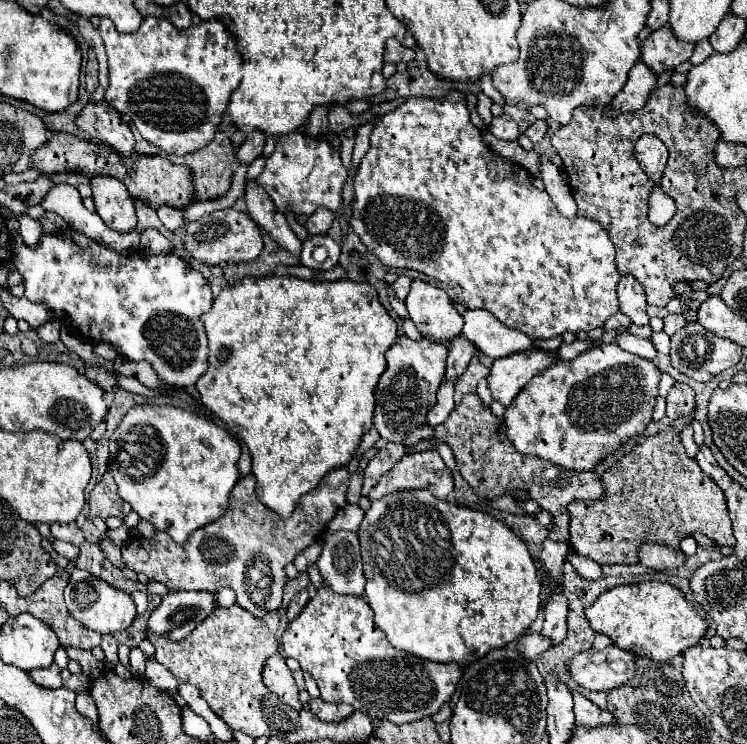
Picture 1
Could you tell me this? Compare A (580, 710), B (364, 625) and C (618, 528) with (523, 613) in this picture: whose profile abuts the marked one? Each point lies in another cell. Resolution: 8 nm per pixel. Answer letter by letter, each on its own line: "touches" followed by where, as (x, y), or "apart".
A: apart
B: touches (400, 649)
C: apart

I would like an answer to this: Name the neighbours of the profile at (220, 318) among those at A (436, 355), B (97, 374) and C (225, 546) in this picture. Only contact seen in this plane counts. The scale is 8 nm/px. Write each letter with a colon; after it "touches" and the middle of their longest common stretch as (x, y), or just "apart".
A: touches (379, 380)
B: apart
C: touches (298, 499)

